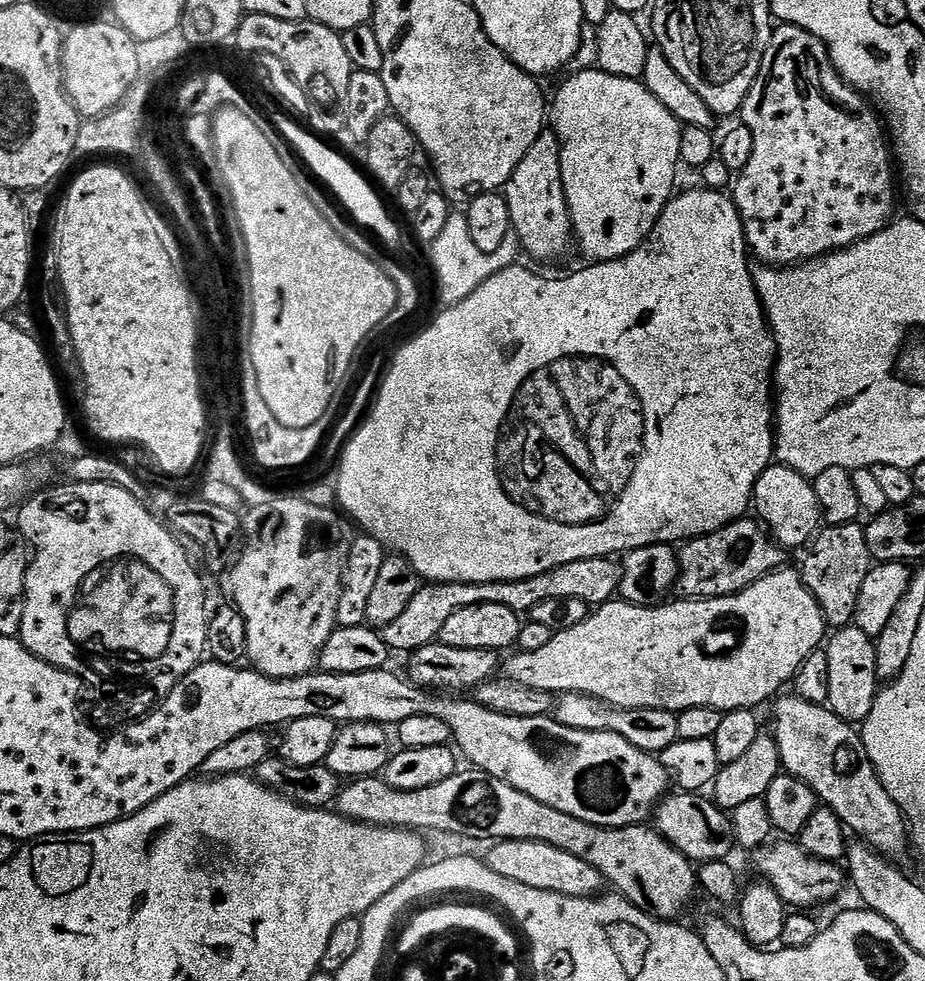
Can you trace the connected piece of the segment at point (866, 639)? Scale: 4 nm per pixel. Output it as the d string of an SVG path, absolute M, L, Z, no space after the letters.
M855 626L837 628L827 637L826 651L830 658L830 694L827 707L838 718L853 726L863 725L876 701L878 681L876 678L876 645L873 637Z

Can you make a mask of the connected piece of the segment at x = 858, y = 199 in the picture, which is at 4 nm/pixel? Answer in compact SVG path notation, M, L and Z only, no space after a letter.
M780 24L775 29L766 46L766 54L762 58L762 66L758 70L758 78L754 78L754 86L750 86L750 94L746 94L742 109L742 122L754 134L754 158L746 162L746 166L738 174L735 181L734 199L736 209L742 217L744 239L751 251L760 259L764 266L791 266L805 260L814 260L818 256L826 256L830 252L838 252L857 244L860 240L878 234L887 224L892 223L896 208L896 192L892 189L894 180L894 160L890 155L890 144L886 139L886 128L883 123L876 121L877 113L873 105L861 96L851 84L845 84L831 58L828 57L828 48L821 40L814 38L806 30L793 24Z

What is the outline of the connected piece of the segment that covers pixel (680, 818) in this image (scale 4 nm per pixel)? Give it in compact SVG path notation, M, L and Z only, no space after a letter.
M691 792L672 794L660 801L654 813L656 831L665 836L686 859L700 864L728 860L736 848L731 815L706 797Z

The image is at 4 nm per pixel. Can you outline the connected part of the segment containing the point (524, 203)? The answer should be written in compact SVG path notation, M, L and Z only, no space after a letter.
M546 130L538 138L538 142L534 142L534 146L530 146L526 158L522 158L522 162L518 162L514 174L508 179L502 195L507 198L510 206L510 218L512 219L512 231L515 239L527 255L529 252L536 260L556 260L559 256L567 254L568 247L573 247L572 219L568 213L568 203L562 186L560 143L555 131Z

